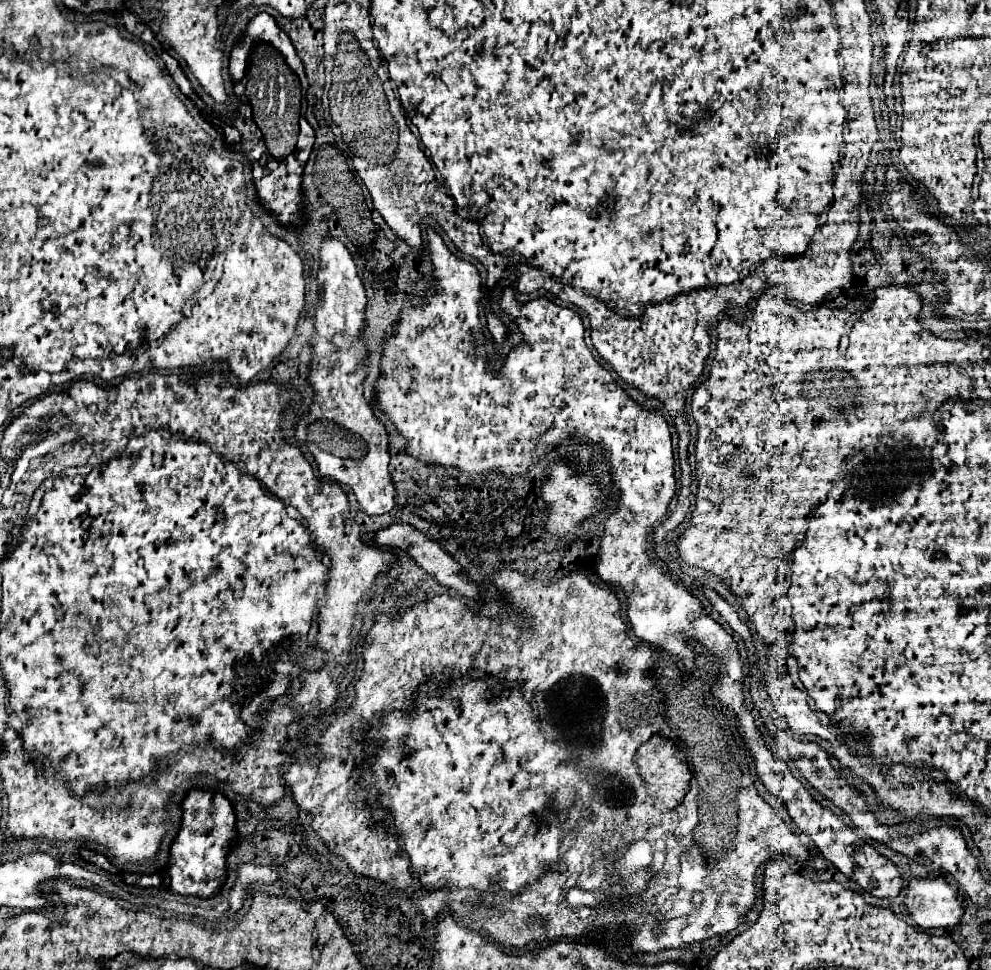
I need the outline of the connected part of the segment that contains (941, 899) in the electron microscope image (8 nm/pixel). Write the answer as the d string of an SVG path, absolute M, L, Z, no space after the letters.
M933 875L909 879L909 885L905 889L905 907L909 915L913 917L915 925L925 927L925 929L957 925L963 915L963 909L957 903L957 891L953 891L945 881L941 881L941 877L933 877Z

